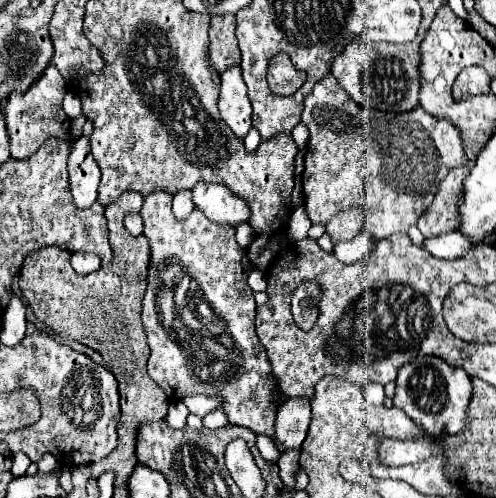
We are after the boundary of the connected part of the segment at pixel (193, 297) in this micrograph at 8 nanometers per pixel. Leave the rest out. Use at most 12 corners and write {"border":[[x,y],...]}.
{"border":[[145,196],[147,374],[273,438],[235,230]]}

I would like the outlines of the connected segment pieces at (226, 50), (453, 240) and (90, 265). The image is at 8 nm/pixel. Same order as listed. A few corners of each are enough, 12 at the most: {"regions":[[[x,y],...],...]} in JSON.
{"regions":[[[235,14],[211,16],[209,56],[215,72],[241,62]],[[459,232],[427,236],[423,248],[435,258],[453,260],[475,244]],[[93,252],[71,256],[77,274],[91,274],[101,266]]]}

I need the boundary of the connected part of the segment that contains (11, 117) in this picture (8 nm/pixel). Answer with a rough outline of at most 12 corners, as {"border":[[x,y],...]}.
{"border":[[51,64],[5,104],[11,158],[71,140],[65,80]]}

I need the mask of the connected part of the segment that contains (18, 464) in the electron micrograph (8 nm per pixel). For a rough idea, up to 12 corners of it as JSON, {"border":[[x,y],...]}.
{"border":[[27,454],[13,456],[13,476],[23,476],[31,460]]}

